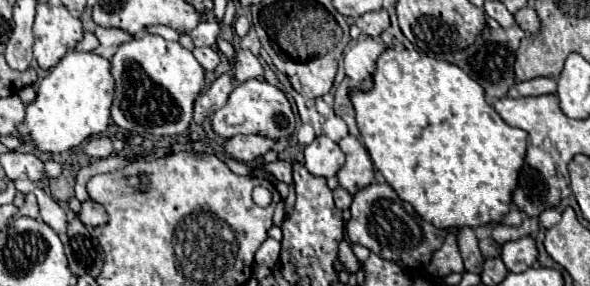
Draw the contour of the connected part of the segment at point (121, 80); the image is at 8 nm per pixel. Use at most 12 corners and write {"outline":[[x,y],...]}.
{"outline":[[181,43],[119,45],[113,121],[181,135],[205,71]]}

